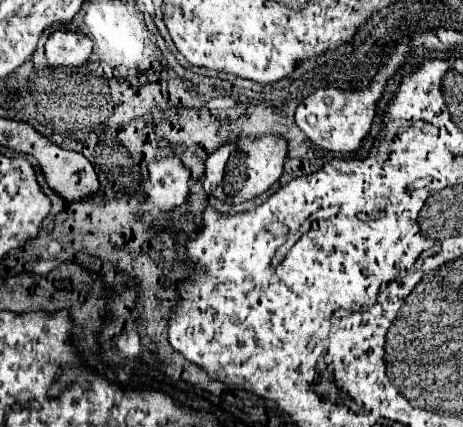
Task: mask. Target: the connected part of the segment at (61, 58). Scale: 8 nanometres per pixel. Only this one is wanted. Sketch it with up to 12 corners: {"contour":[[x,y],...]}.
{"contour":[[61,28],[45,42],[49,66],[85,64],[93,42]]}

